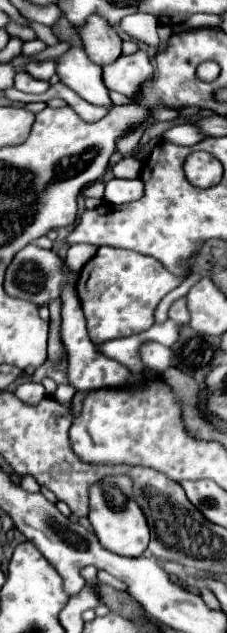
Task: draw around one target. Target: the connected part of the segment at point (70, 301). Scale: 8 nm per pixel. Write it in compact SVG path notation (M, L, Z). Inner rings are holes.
M70 281L62 291L62 339L68 349L68 379L74 389L100 389L100 387L116 387L123 385L128 377L129 370L116 360L104 357L102 353L96 353L88 331L86 331L86 319L74 289L74 281Z

